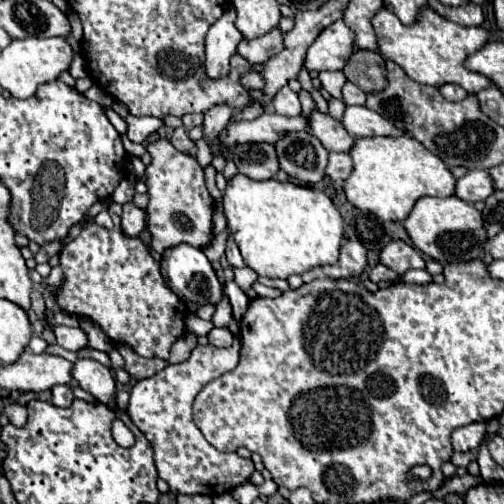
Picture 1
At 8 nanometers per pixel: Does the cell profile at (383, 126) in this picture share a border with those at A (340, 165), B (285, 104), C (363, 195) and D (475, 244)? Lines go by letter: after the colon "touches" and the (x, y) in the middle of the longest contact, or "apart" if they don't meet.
A: apart
B: apart
C: touches (382, 135)
D: apart

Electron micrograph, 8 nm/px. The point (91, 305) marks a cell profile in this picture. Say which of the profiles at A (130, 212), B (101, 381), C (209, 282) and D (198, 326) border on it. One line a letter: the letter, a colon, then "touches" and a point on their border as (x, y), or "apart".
A: touches (128, 234)
B: apart
C: touches (168, 286)
D: touches (184, 323)

